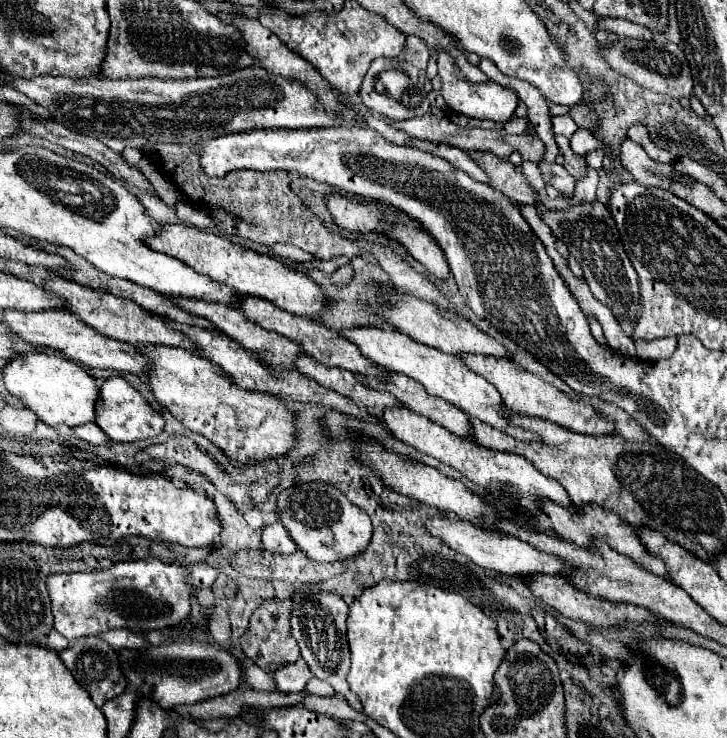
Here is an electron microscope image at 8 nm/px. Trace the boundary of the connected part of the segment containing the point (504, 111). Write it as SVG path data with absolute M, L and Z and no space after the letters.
M441 52L439 58L437 58L437 66L439 66L437 76L441 78L441 96L445 98L445 102L447 102L447 106L449 106L451 110L455 110L455 112L459 112L459 114L465 114L465 116L471 116L471 118L479 118L479 120L487 118L487 120L503 122L503 124L513 116L513 112L515 112L515 108L517 108L517 104L519 104L519 98L517 98L517 94L515 94L513 90L503 88L503 86L497 84L497 82L475 84L475 82L465 80L465 78L461 76L459 68L455 66L453 58L447 56L447 54L443 54L443 52Z

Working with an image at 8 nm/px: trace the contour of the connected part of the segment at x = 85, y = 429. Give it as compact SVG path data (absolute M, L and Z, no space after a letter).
M95 422L77 426L77 428L73 428L73 430L75 430L75 434L77 434L81 440L85 440L85 442L89 442L89 444L93 444L93 446L97 446L97 444L109 444L109 438L105 436L105 432L101 432L101 428L97 428Z

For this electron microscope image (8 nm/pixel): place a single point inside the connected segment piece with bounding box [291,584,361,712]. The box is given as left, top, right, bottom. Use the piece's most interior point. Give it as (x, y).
(318, 618)

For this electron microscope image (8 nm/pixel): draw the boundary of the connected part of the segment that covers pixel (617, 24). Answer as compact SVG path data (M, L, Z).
M601 18L601 20L599 20L599 28L601 28L601 30L615 32L617 36L653 38L653 32L649 32L647 28L641 28L641 26L633 24L633 22L627 22L627 20L617 20L617 18Z

